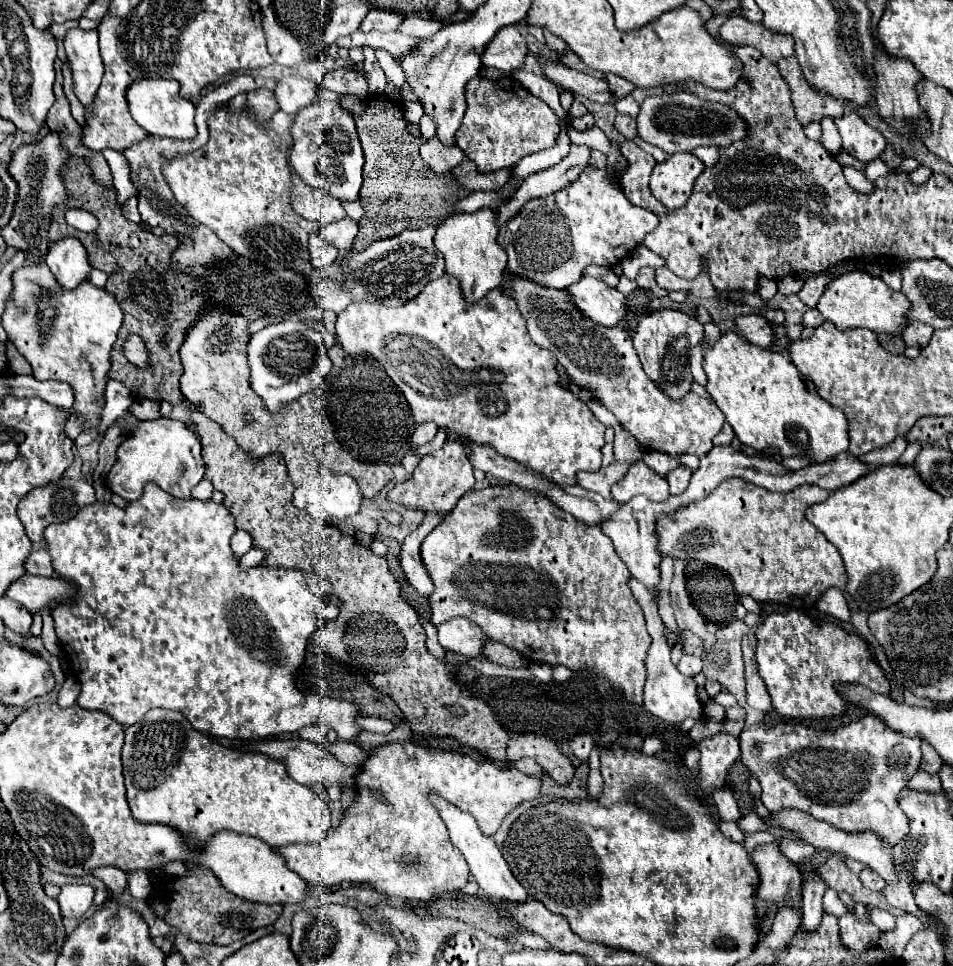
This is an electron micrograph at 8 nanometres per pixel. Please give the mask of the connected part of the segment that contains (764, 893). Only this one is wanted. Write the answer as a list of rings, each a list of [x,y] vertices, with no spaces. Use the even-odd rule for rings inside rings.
[[[781,840],[771,844],[761,844],[751,852],[761,884],[757,888],[757,898],[777,902],[779,906],[799,906],[801,904],[801,876],[799,866],[785,858],[779,848]]]

